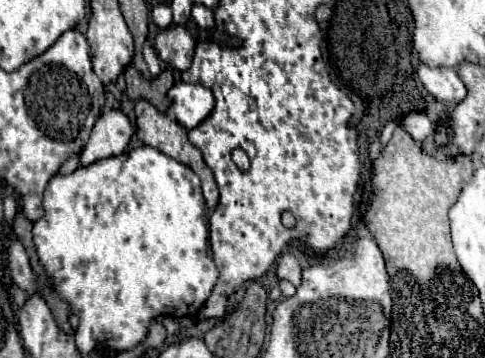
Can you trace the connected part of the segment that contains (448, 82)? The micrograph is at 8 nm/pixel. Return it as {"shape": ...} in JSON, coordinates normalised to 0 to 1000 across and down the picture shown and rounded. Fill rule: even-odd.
{"shape":[[[878,182],[862,187],[862,215],[903,282],[948,288],[961,271],[961,237],[953,232],[940,193],[887,193]]]}

